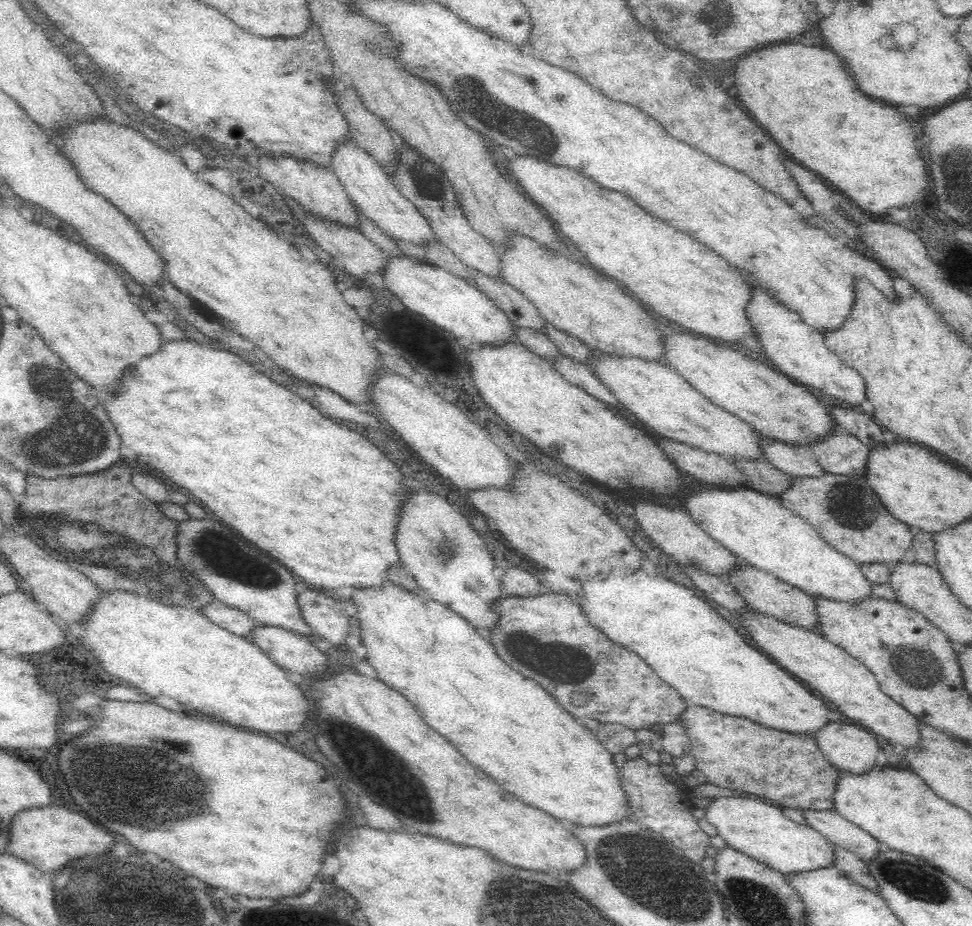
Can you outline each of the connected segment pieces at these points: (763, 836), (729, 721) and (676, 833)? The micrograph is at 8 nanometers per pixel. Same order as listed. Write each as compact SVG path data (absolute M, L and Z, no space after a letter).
M719 797L706 809L705 819L715 826L719 835L725 840L728 846L744 852L771 866L774 870L788 876L796 876L800 873L822 870L835 867L836 849L835 844L819 830L812 828L808 823L797 824L788 820L782 813L782 808L762 803L754 799L741 797Z
M690 704L687 712L683 715L683 718L689 722L689 729L687 730L687 735L691 740L691 751L690 755L694 757L695 766L697 767L702 774L705 774L707 782L720 786L720 788L729 788L732 790L740 792L748 792L750 794L756 794L758 796L764 796L778 802L783 808L797 808L799 810L832 810L835 808L835 794L839 785L840 777L843 775L843 772L838 770L831 762L828 762L828 759L824 756L818 741L814 736L810 735L796 735L790 734L781 730L771 729L765 727L764 725L758 724L749 718L742 716L732 716L722 714L716 710L711 710L705 708L705 706L700 706L696 704Z
M641 756L627 759L621 767L621 777L636 822L657 832L683 850L690 860L701 863L707 857L707 850L711 845L710 836L700 828L698 818L692 813L696 808L691 801L693 785L689 784L687 779L682 784L676 784L664 774L661 763L650 764Z

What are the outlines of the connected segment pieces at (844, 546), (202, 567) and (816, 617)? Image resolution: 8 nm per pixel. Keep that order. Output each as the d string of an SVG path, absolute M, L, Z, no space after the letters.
M826 473L823 477L803 477L778 499L797 517L805 520L818 536L856 564L898 566L907 552L914 550L912 528L898 520L863 477Z
M191 518L190 521L182 522L177 553L188 570L202 576L218 600L243 610L256 620L261 628L281 628L306 638L315 634L304 618L299 603L301 594L296 590L296 578L292 576L292 571L272 556L252 546L250 542L246 542L228 526L210 522L208 518Z
M752 566L734 573L731 576L730 582L740 593L740 596L743 596L756 612L775 618L792 627L802 628L810 633L825 636L821 632L823 622L820 618L816 596L812 596L798 587L789 585L774 575Z

